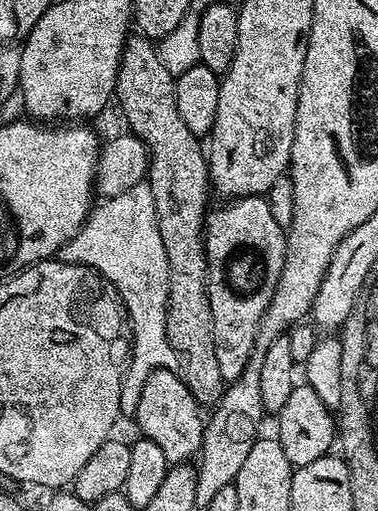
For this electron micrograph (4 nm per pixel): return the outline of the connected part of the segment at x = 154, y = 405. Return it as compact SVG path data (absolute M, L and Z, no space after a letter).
M158 368L149 374L149 378L145 378L145 386L141 386L141 398L137 400L133 423L143 431L140 433L146 439L161 446L168 465L174 466L186 464L199 455L205 423L204 413L199 412L202 412L201 406L193 398L189 386L185 386L183 377L167 368Z

